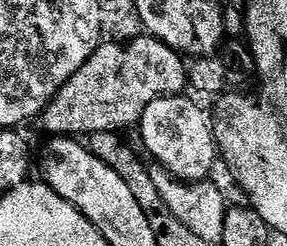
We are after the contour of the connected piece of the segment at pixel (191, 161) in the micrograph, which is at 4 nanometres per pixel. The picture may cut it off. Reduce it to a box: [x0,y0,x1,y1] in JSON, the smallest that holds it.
[139,95,219,182]

